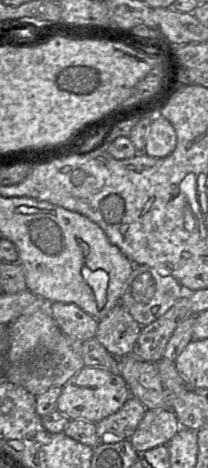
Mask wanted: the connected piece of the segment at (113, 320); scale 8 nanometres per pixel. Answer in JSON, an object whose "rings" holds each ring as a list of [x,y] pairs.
{"rings":[[[119,303],[98,322],[95,339],[114,357],[132,354],[142,326]]]}

